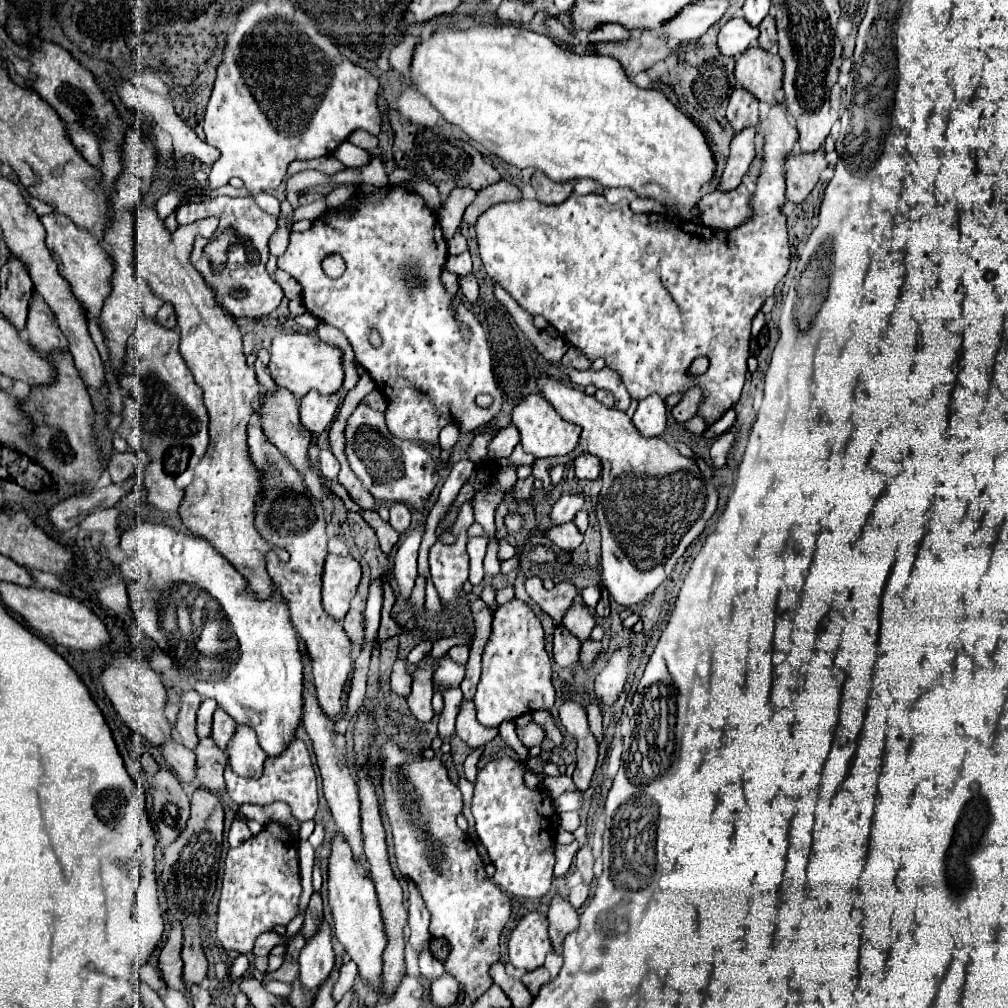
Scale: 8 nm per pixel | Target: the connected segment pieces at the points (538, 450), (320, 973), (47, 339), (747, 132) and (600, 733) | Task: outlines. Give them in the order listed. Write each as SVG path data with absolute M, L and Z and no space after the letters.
M530 394L518 402L518 406L512 410L512 422L520 432L520 442L524 446L524 452L534 454L536 458L548 458L548 456L564 456L574 450L580 438L580 426L566 422L560 418L556 408L544 396L540 394Z
M322 920L318 930L308 938L306 946L300 950L298 956L300 964L300 982L304 988L318 988L334 968L334 950L332 950L332 936L330 924Z
M34 298L30 302L26 332L28 332L28 342L40 354L48 354L58 348L68 348L68 342L58 328L56 316L42 298Z
M744 128L730 142L730 154L726 160L726 168L722 172L722 178L716 190L730 192L738 188L752 160L754 160L754 128Z
M592 702L592 704L586 708L586 712L588 712L588 724L590 724L590 730L592 730L594 738L596 738L596 742L600 744L602 738L604 738L604 728L602 728L602 714L600 714L600 708L598 708L596 702Z

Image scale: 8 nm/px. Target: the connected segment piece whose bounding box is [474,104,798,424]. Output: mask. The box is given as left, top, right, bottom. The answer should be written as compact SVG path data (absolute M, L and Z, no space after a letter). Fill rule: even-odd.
M778 104L770 110L768 118L762 124L762 134L764 134L764 166L760 172L760 178L756 182L756 192L752 196L752 208L754 208L754 216L734 228L734 230L712 230L706 228L704 224L696 224L696 222L686 222L686 232L684 232L684 222L672 220L672 216L666 214L634 214L628 206L628 200L620 200L616 204L610 204L602 194L588 194L588 196L576 196L572 194L568 200L564 200L562 204L542 204L538 200L516 200L516 202L502 202L496 204L492 208L488 208L478 220L476 220L476 242L478 242L478 252L482 258L482 264L488 272L488 276L492 276L494 282L498 282L504 290L508 290L514 300L532 316L540 314L544 316L550 326L554 326L560 332L560 338L564 338L570 346L582 350L590 360L596 358L604 358L606 366L610 366L612 370L616 370L622 376L624 386L628 388L630 396L636 400L646 398L648 394L658 394L660 398L666 398L674 392L686 392L690 386L702 386L704 388L704 402L700 404L698 416L702 416L708 424L716 422L732 404L738 402L742 386L744 386L744 376L746 376L746 360L750 356L750 324L752 318L756 316L756 312L762 308L764 300L768 296L774 294L776 284L782 280L782 276L788 272L788 264L790 264L790 248L788 248L788 236L786 236L786 216L780 212L780 206L786 204L784 198L784 158L794 150L794 144L798 140L796 130L790 126L788 118L786 118L786 110L784 104ZM698 356L708 356L710 358L710 368L700 374L700 376L690 376L688 368L690 364L698 358Z

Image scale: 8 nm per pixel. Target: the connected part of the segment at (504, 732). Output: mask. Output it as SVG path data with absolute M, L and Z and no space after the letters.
M504 720L504 722L498 726L498 730L500 730L500 736L504 738L504 742L506 742L510 748L514 748L522 760L526 760L528 748L520 742L520 738L518 738L518 734L516 734L514 722L512 722L512 720Z

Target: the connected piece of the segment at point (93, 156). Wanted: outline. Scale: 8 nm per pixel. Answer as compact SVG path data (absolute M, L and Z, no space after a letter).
M80 122L66 126L66 132L68 132L68 138L72 140L72 144L76 146L76 150L80 154L84 154L88 164L92 164L94 168L100 168L100 142L98 142L96 134L88 132L88 128L84 128Z

